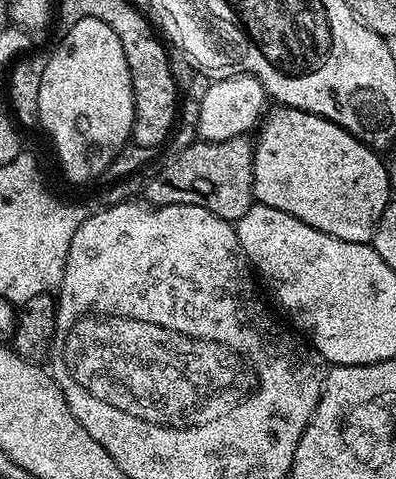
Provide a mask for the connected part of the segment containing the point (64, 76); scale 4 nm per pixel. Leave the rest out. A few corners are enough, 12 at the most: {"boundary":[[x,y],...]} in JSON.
{"boundary":[[80,18],[48,55],[40,129],[73,182],[130,141],[119,36]]}

